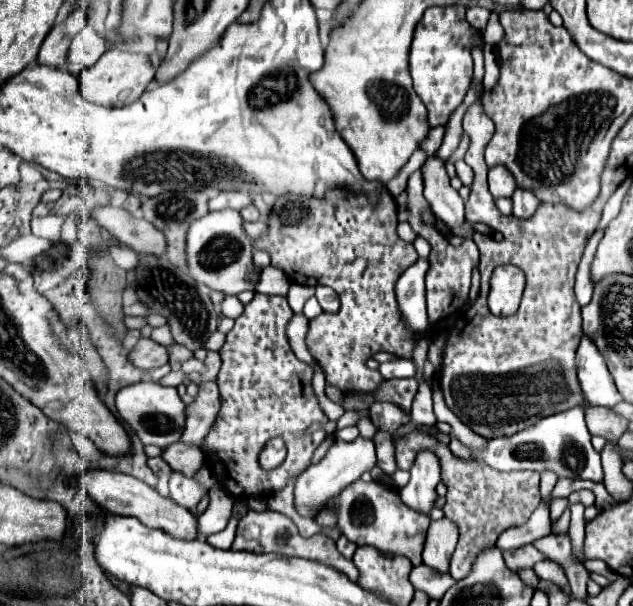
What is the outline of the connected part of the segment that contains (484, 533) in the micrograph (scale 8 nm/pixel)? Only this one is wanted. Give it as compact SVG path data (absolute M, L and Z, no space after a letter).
M412 431L412 433L408 433L408 435L402 435L402 437L398 437L398 439L394 439L394 449L396 449L396 465L399 469L409 471L414 463L416 458L416 451L422 451L422 449L430 449L430 451L436 451L436 455L438 455L438 459L440 459L440 465L442 465L442 481L446 483L446 487L448 487L448 493L446 493L446 505L444 505L444 515L448 517L448 519L452 519L454 523L458 523L458 529L460 529L460 541L458 541L458 545L456 545L456 551L454 551L454 555L452 555L452 559L450 559L450 575L454 577L454 579L464 579L468 573L470 573L470 569L472 569L472 563L474 563L474 559L476 559L476 555L478 553L482 553L486 547L492 547L494 543L496 543L496 539L498 539L498 535L506 529L506 527L514 527L514 525L522 525L530 519L530 515L536 511L536 507L540 505L540 473L536 473L536 471L532 470L514 470L514 471L498 471L498 469L492 469L492 467L488 467L486 463L480 463L480 461L474 461L474 457L472 457L472 449L471 448L471 457L469 461L463 461L462 459L458 459L456 455L452 455L452 451L448 449L448 445L446 443L440 443L438 439L434 439L432 435L426 435L426 433L422 433L422 431Z

